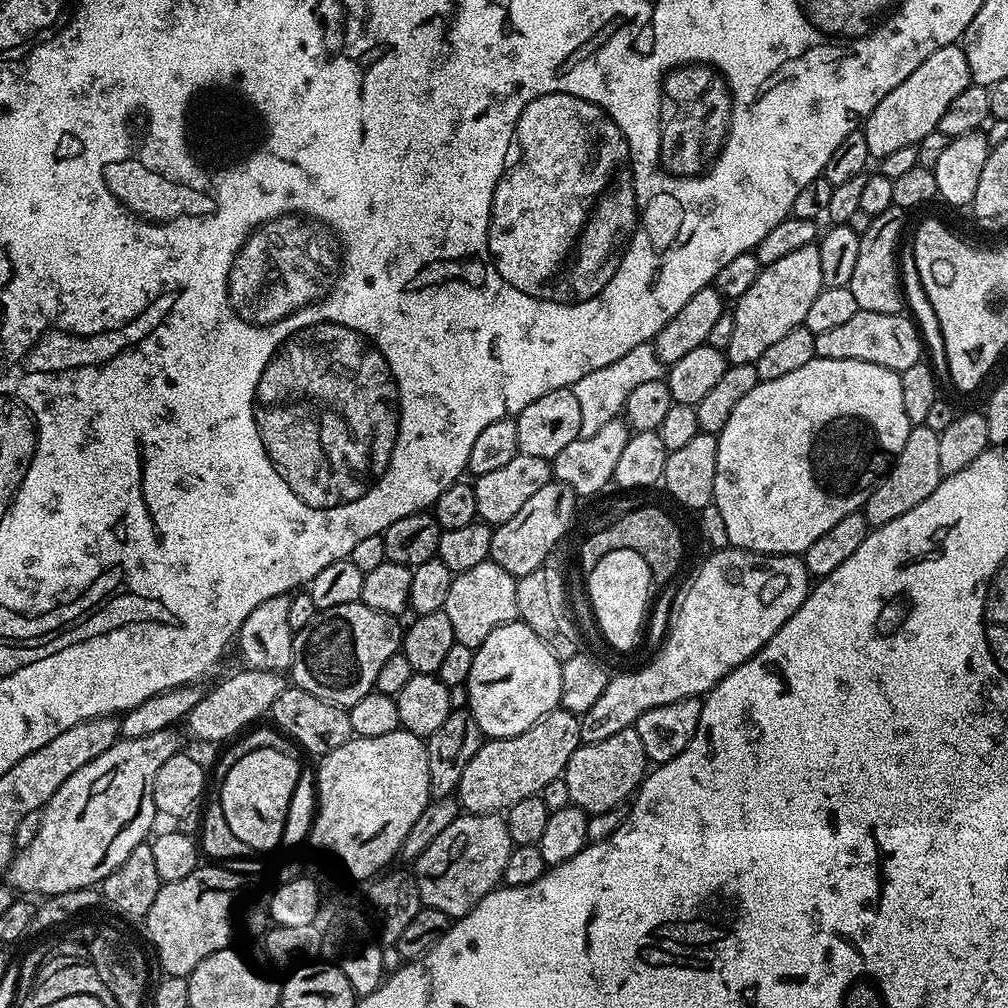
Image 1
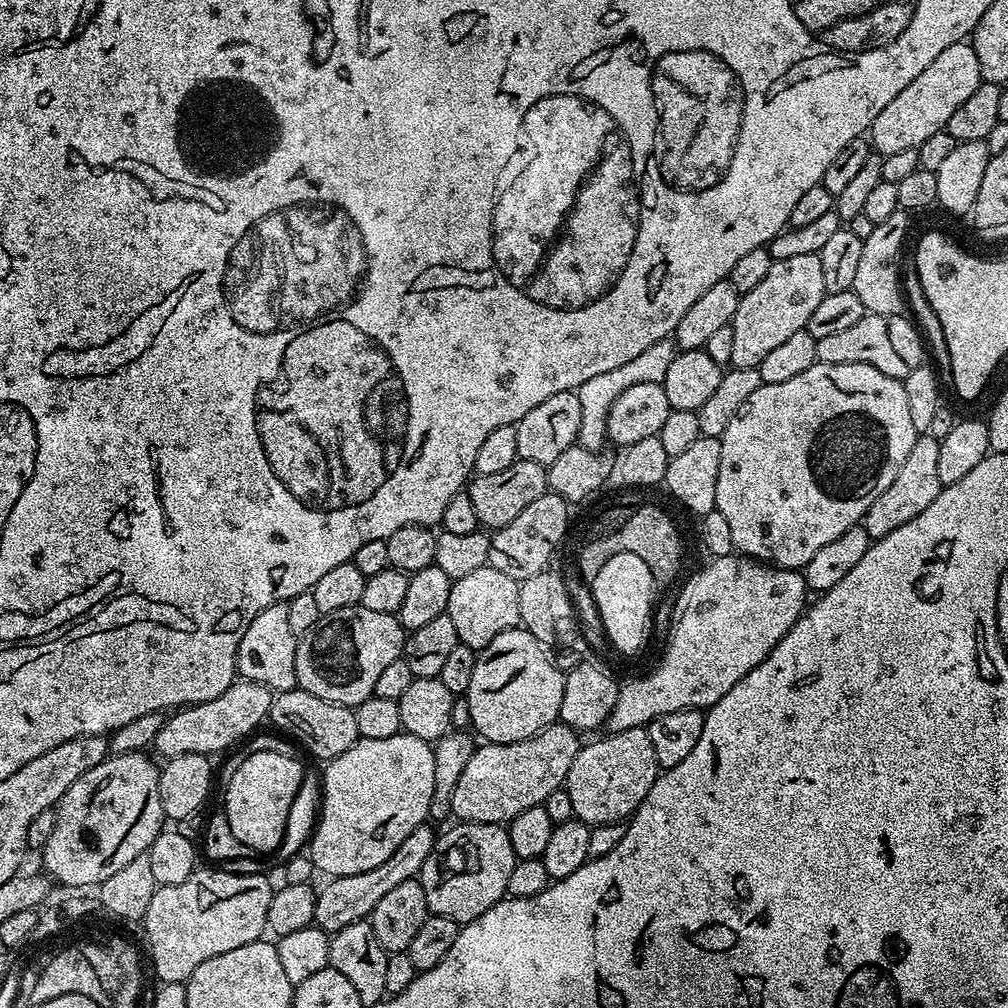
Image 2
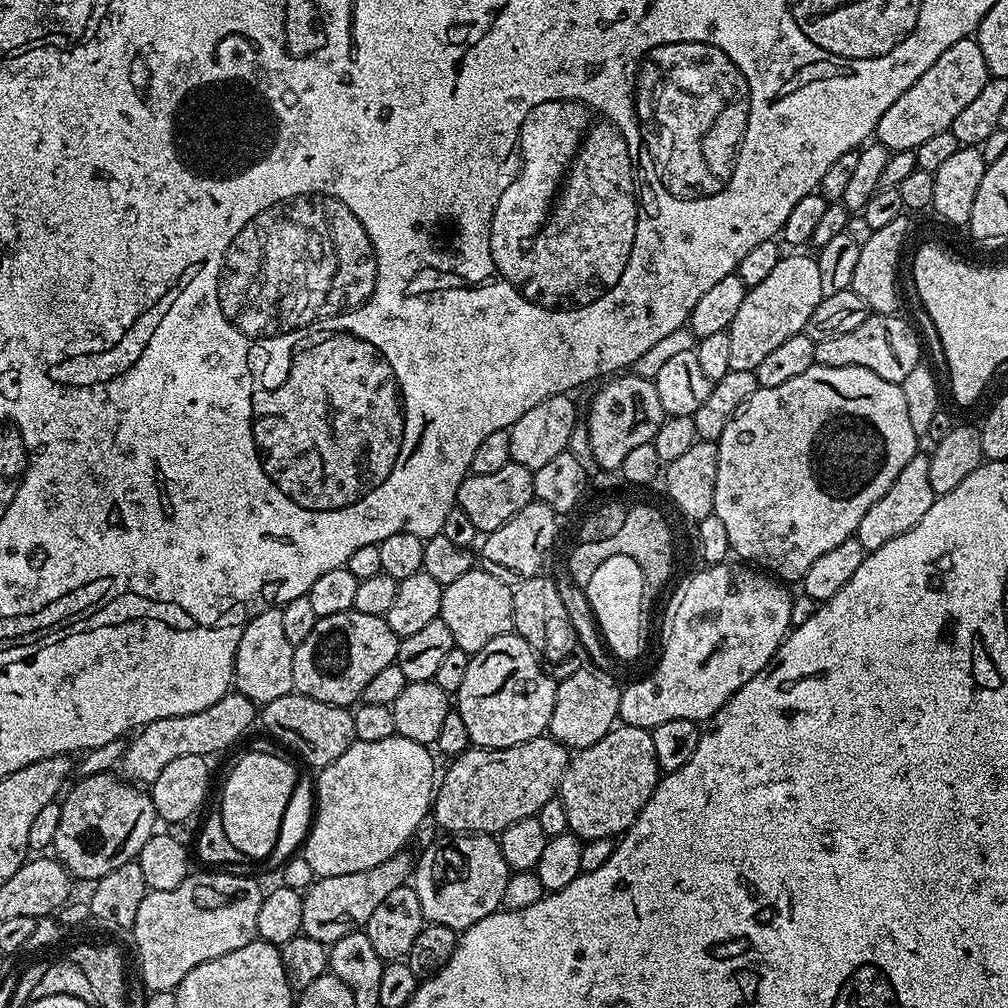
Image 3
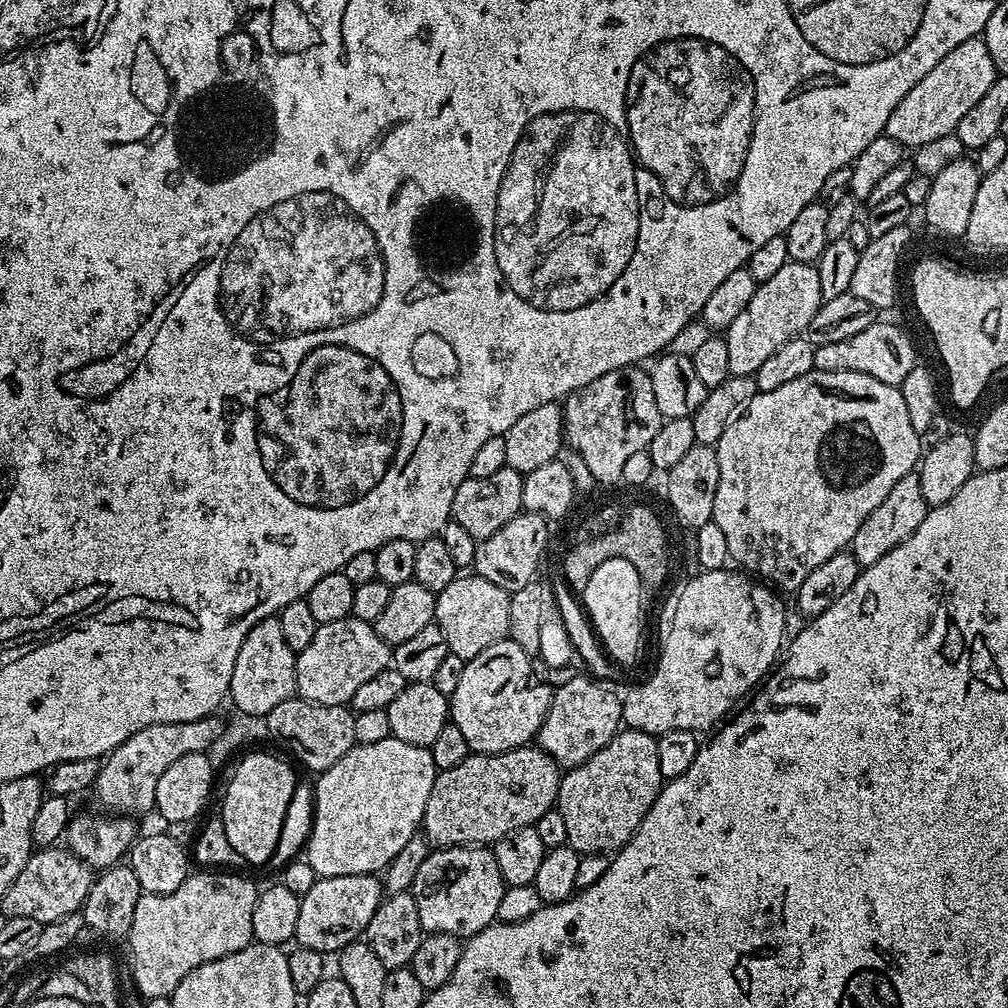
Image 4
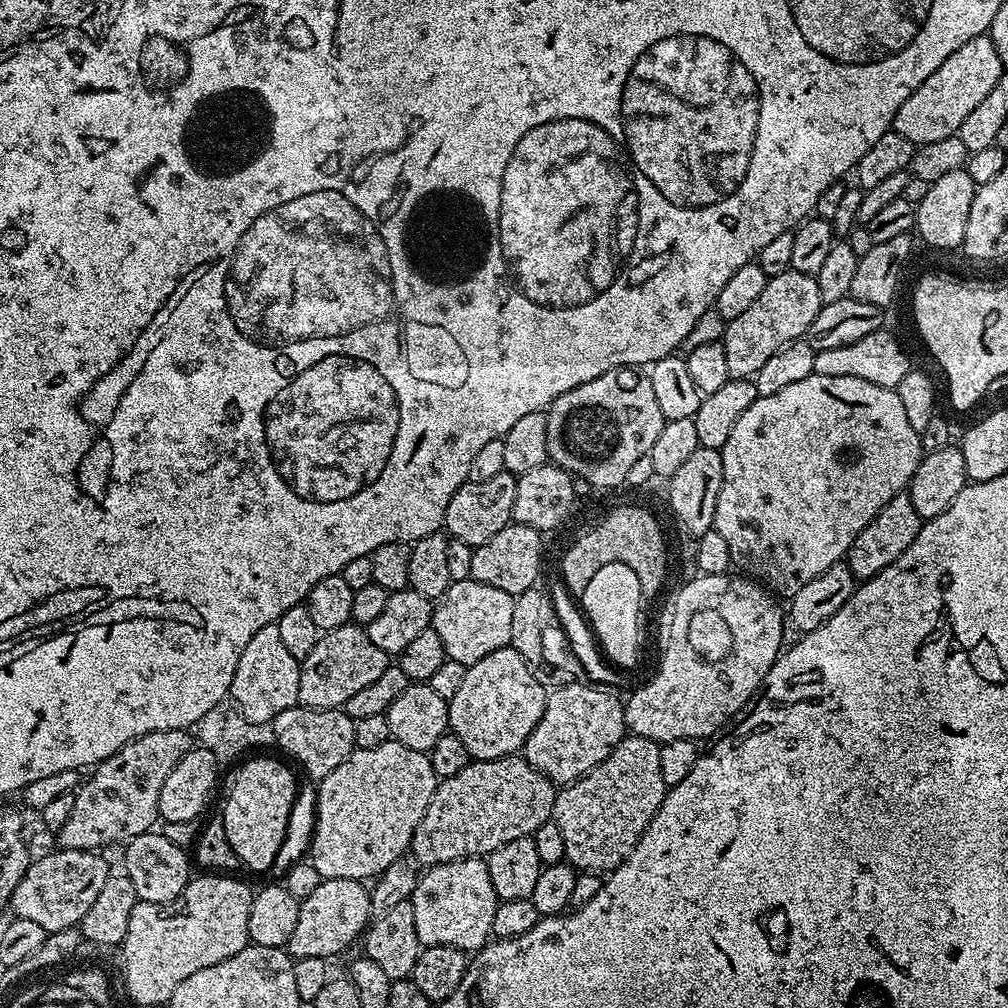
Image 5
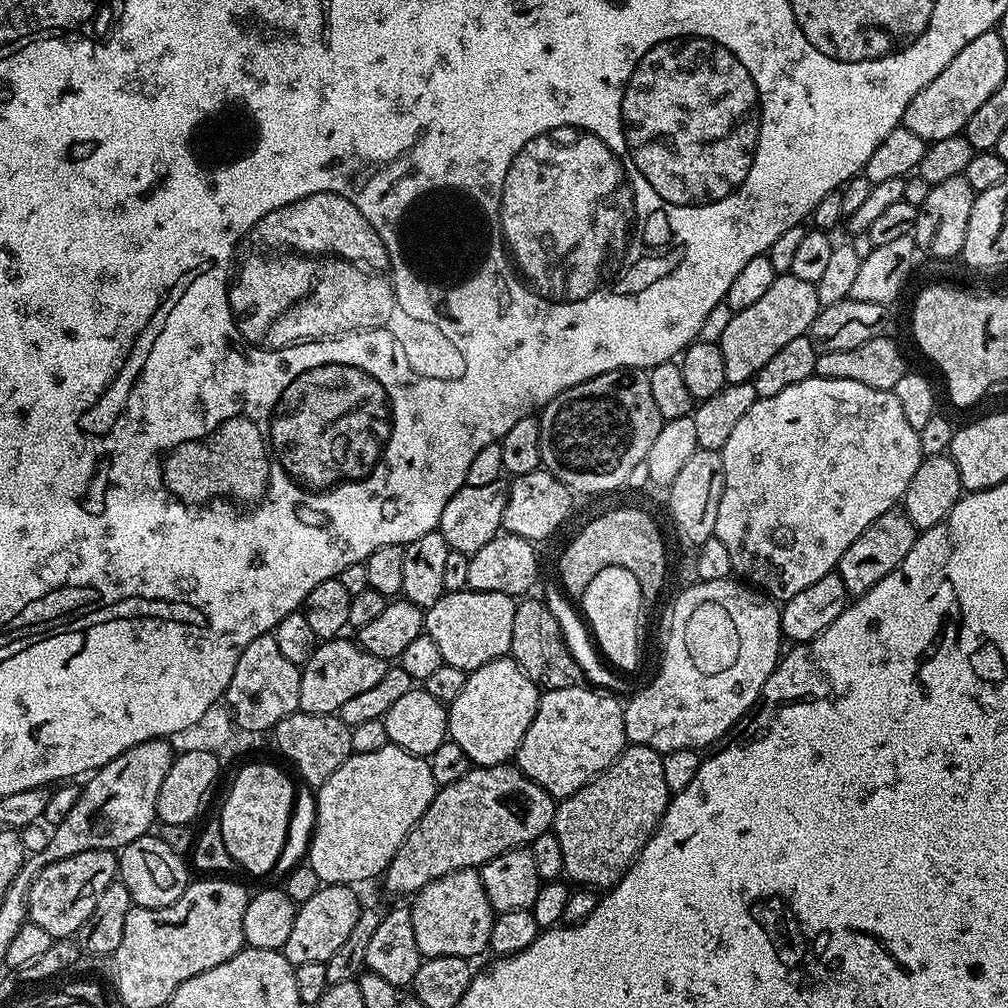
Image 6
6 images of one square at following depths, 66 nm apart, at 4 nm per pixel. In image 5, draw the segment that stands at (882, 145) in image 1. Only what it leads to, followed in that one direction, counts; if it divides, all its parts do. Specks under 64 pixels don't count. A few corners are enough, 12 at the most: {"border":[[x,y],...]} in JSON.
{"border":[[991,35],[960,44],[892,119],[914,146],[959,133],[1004,73]]}

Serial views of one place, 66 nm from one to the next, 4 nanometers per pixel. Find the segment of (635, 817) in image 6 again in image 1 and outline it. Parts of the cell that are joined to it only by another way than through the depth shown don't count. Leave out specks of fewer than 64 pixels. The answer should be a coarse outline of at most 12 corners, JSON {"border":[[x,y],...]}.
{"border":[[635,727],[581,743],[562,779],[587,814],[627,801],[650,761]]}

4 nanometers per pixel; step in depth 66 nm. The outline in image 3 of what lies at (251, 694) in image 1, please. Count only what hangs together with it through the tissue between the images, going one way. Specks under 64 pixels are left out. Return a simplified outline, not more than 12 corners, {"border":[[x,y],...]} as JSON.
{"border":[[230,690],[214,706],[158,718],[131,737],[123,775],[150,786],[169,762],[212,758],[258,720]]}

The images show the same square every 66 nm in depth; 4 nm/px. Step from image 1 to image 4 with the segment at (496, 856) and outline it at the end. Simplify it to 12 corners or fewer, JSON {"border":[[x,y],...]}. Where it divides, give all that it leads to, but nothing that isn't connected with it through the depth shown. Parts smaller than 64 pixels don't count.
{"border":[[488,846],[436,848],[410,891],[425,933],[490,927],[506,885]]}

